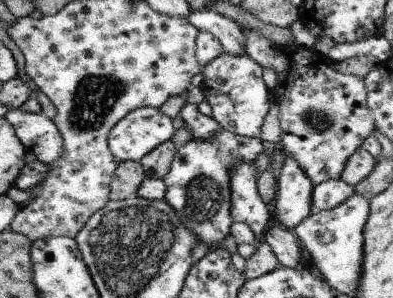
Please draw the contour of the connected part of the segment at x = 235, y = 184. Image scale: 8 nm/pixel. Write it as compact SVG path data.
M241 162L230 171L230 214L234 222L247 223L257 242L260 242L274 216L271 206L267 205L259 195L257 180L255 162Z

